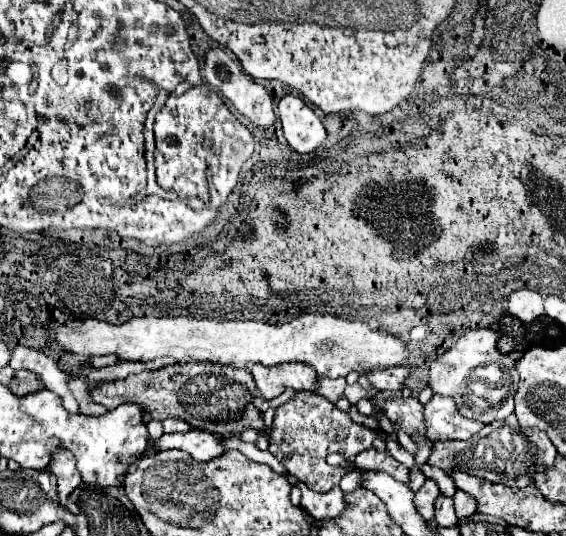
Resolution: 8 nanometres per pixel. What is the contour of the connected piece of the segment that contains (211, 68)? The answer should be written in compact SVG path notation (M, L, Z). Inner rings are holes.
M214 48L206 54L206 62L204 62L204 74L206 74L206 82L212 90L220 92L224 98L228 98L234 108L246 116L252 124L260 126L260 128L272 128L276 124L276 116L274 116L274 110L272 110L272 98L270 94L266 92L266 88L262 84L258 84L252 76L248 76L240 62L226 50L222 48Z

